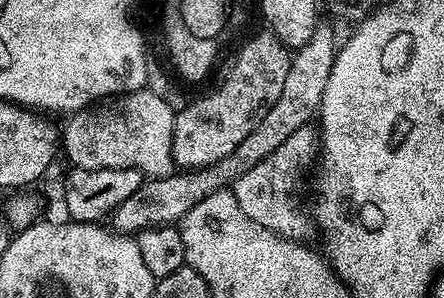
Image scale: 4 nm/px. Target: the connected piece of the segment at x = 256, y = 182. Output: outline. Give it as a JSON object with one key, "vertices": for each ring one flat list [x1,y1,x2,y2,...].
{"vertices":[[308,124,297,128,277,152,265,156,261,164,255,164,245,172,233,184,237,204,241,204,241,212,249,216,261,228,272,230,275,234,280,234,283,238,289,238,292,242,300,244,306,243,307,238,316,237,317,227,315,219,310,213,303,211,303,202,299,199,299,189,303,186,303,177,307,174,307,169,311,166,311,161,316,161,317,155,321,150,321,138,317,133,316,127]]}

